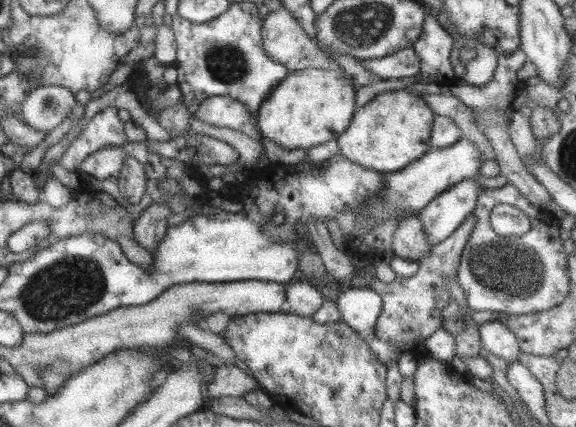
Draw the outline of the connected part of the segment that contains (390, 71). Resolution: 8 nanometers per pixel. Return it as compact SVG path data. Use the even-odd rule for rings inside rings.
M403 48L385 57L359 60L359 63L380 80L418 77L420 61L413 48Z

